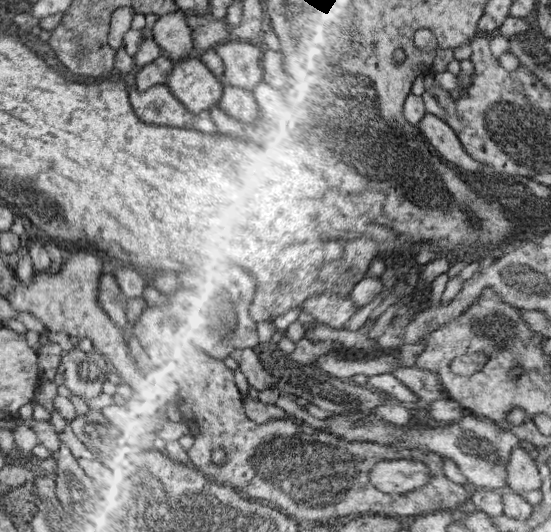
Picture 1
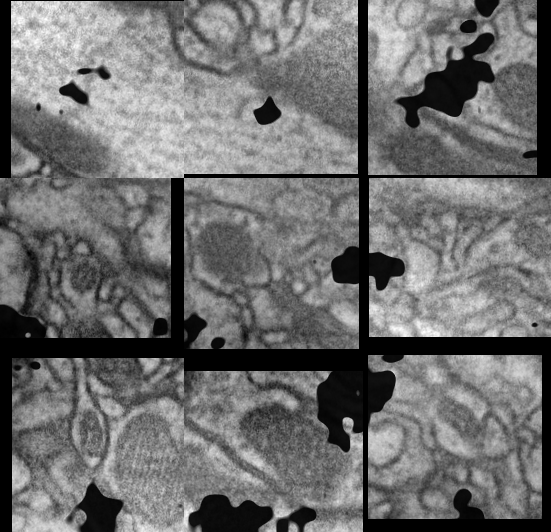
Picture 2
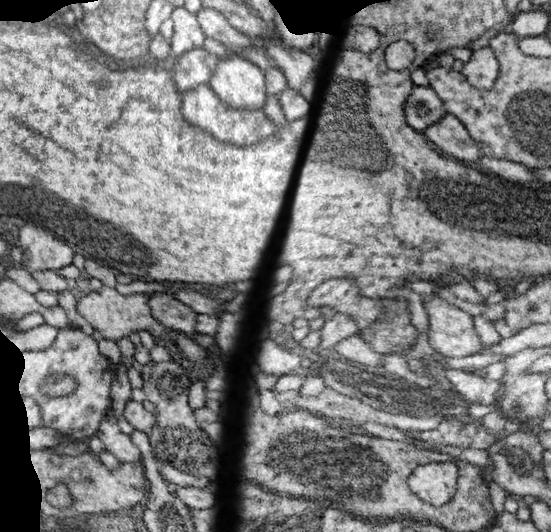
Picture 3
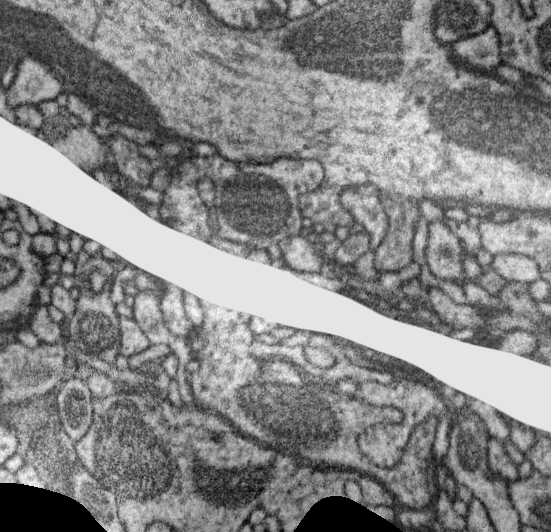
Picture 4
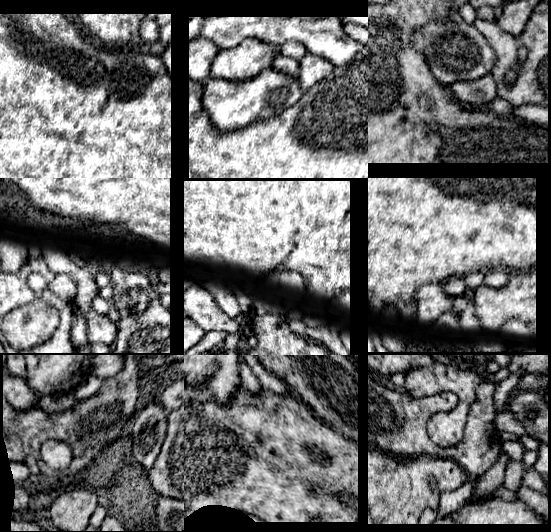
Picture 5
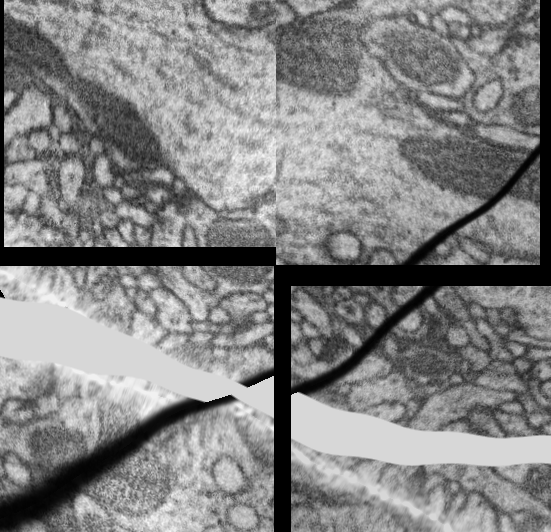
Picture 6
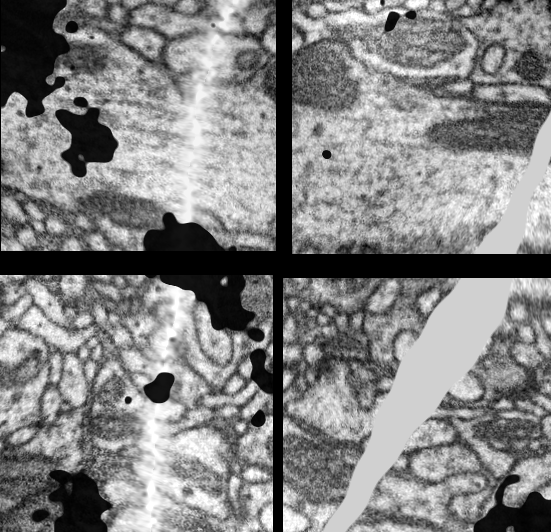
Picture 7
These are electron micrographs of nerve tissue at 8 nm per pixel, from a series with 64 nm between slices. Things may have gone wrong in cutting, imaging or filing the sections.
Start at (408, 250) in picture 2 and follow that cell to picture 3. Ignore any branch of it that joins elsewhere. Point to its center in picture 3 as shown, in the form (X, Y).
(453, 337)

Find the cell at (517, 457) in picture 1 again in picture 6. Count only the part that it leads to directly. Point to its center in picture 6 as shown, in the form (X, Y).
(513, 424)

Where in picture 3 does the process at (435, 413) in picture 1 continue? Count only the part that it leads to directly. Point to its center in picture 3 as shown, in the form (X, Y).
(495, 421)

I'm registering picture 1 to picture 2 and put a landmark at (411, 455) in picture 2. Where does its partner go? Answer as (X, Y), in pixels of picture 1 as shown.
(434, 486)

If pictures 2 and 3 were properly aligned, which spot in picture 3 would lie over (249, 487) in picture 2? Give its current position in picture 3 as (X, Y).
(290, 513)

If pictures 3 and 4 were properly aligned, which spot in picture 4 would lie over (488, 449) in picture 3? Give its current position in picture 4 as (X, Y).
(438, 420)

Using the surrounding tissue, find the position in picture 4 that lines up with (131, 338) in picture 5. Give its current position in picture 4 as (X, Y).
(82, 317)

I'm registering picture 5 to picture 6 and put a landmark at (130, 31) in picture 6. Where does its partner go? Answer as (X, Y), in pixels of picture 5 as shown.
(106, 171)

